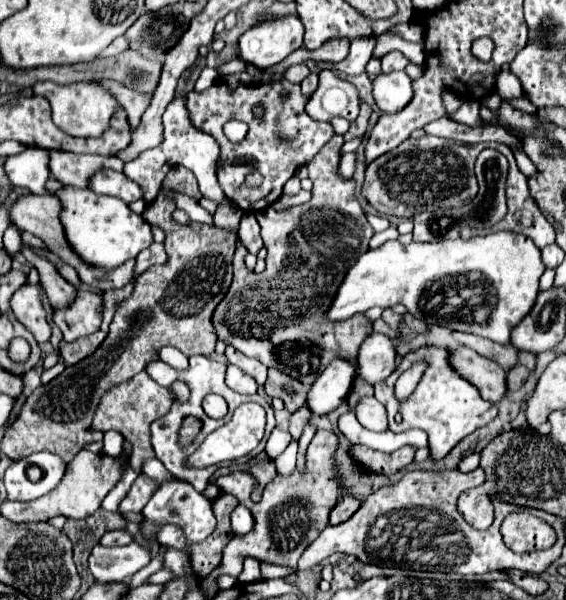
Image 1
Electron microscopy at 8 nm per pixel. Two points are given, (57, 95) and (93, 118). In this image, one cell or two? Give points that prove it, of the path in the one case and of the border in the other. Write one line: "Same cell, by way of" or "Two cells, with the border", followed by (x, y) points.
Same cell, by way of (78, 103)

